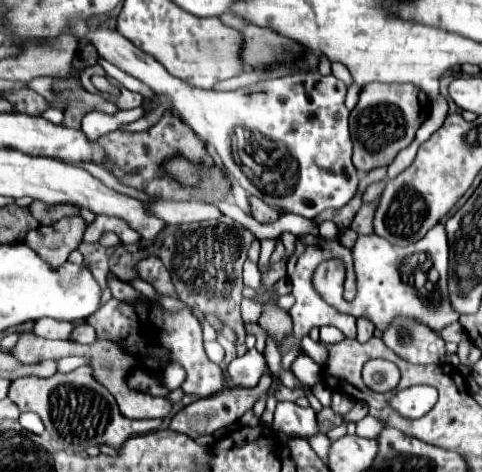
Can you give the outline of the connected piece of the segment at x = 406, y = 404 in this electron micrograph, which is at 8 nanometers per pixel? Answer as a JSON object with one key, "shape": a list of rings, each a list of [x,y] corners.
{"shape":[[[415,385],[399,391],[389,402],[391,410],[399,412],[403,418],[421,418],[437,402],[437,390],[428,385]]]}

